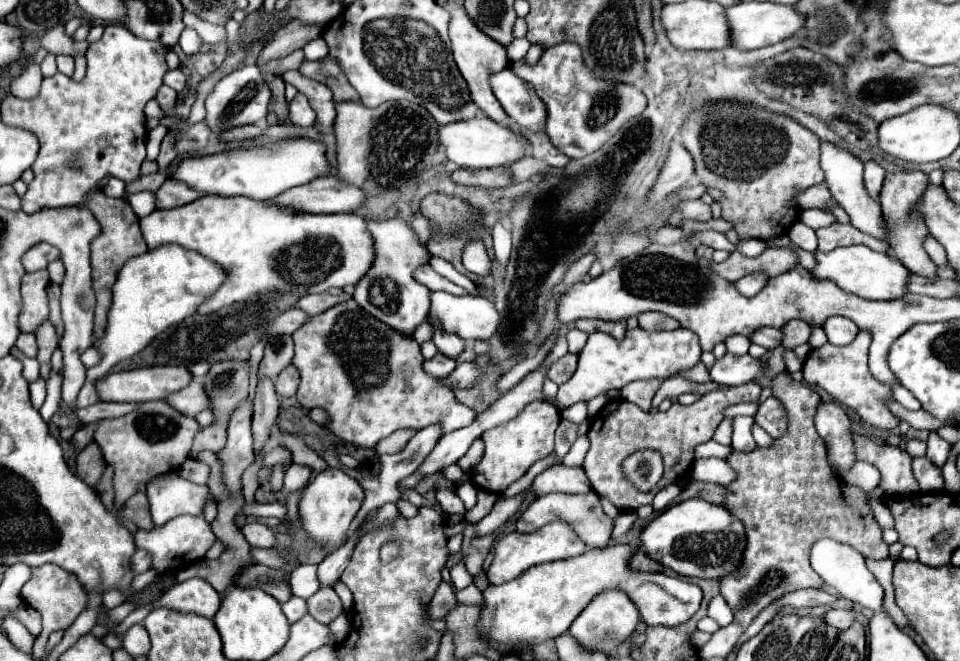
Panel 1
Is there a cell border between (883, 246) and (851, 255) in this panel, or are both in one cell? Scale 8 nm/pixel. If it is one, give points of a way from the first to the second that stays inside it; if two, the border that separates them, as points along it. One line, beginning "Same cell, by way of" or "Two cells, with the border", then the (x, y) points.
Two cells, with the border (816, 251), (828, 253), (839, 247), (863, 244), (863, 246), (868, 246), (875, 252), (890, 254)

